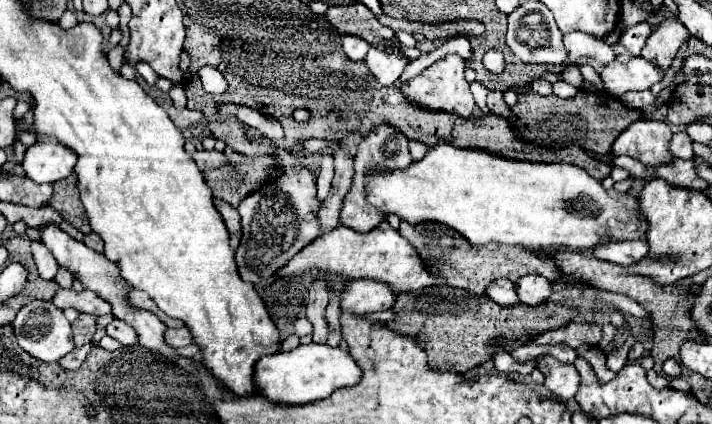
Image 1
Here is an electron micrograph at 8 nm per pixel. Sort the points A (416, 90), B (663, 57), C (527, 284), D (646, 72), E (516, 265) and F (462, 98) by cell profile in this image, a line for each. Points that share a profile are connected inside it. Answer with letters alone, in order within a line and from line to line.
A F
B
C
D
E

